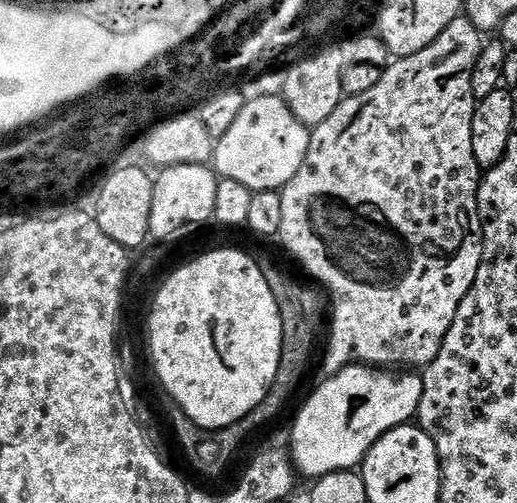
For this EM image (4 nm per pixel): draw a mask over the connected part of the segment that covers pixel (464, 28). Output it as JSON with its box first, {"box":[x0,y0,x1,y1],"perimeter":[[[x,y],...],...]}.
{"box":[277,16,484,375],"perimeter":[[[459,16],[456,20],[452,20],[452,24],[448,24],[448,28],[444,28],[444,32],[440,32],[440,36],[436,36],[436,40],[432,40],[432,44],[428,44],[428,48],[424,48],[407,58],[399,58],[387,70],[382,71],[380,82],[374,88],[369,88],[368,91],[360,95],[343,97],[342,103],[336,108],[336,112],[332,112],[332,116],[328,116],[328,120],[324,120],[324,124],[313,127],[308,156],[304,160],[300,172],[296,172],[296,176],[292,176],[292,180],[288,180],[288,184],[283,186],[280,191],[283,204],[281,205],[281,221],[277,237],[280,241],[282,240],[283,248],[315,278],[313,281],[319,287],[326,286],[327,291],[325,290],[325,293],[327,295],[330,293],[334,297],[334,311],[331,314],[329,311],[328,314],[330,343],[326,346],[327,371],[325,373],[327,375],[338,374],[342,369],[351,364],[365,364],[369,367],[379,368],[425,368],[429,366],[431,360],[440,352],[440,348],[444,344],[444,336],[448,336],[448,328],[452,328],[452,320],[456,320],[456,312],[460,308],[464,296],[468,296],[468,292],[476,280],[476,272],[480,272],[480,264],[482,263],[482,221],[478,215],[478,186],[482,182],[484,170],[476,160],[476,152],[472,152],[472,120],[474,119],[474,107],[476,105],[476,99],[474,97],[474,69],[482,55],[483,45],[483,32],[478,30],[466,16]]]}

